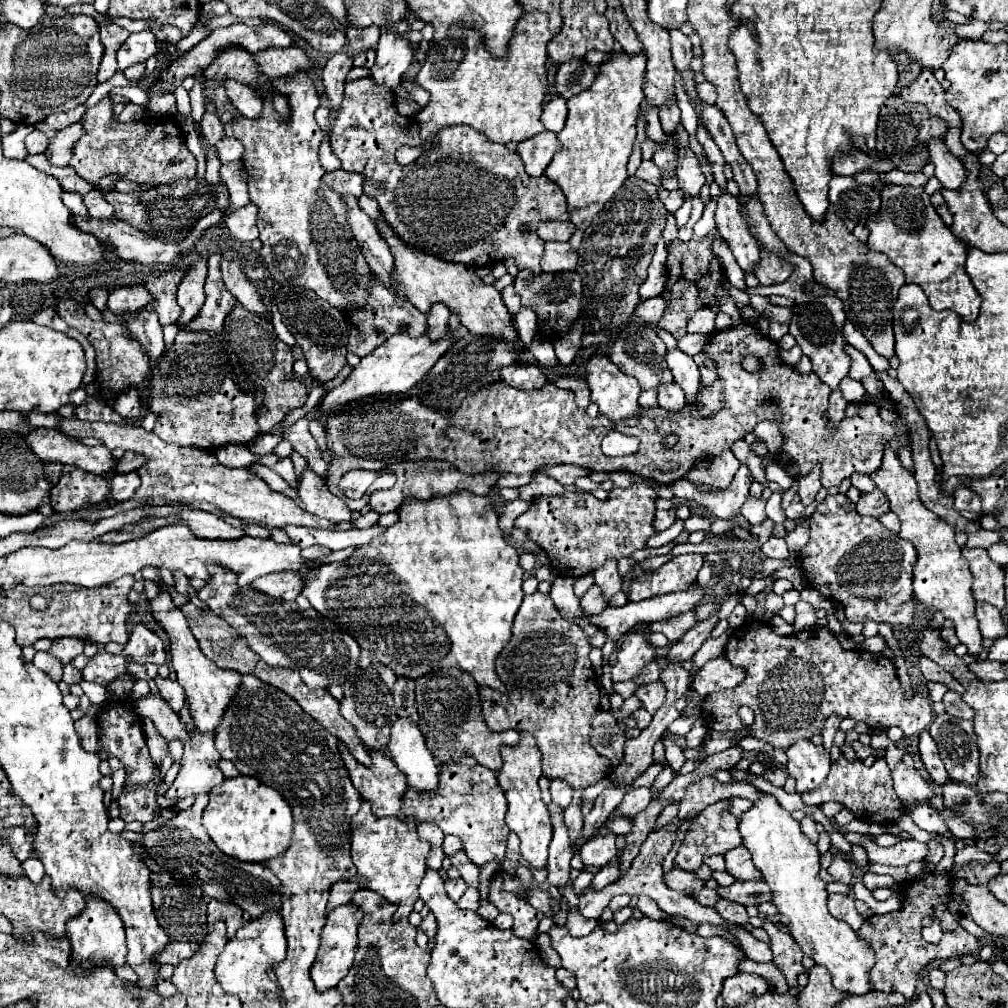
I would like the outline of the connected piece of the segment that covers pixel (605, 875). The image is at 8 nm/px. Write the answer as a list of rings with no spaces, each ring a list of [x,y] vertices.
[[[613,858],[607,866],[603,866],[597,874],[595,874],[595,878],[593,878],[593,886],[595,888],[605,888],[607,884],[611,884],[611,882],[615,882],[619,876],[621,876],[621,870],[619,870],[619,858]]]

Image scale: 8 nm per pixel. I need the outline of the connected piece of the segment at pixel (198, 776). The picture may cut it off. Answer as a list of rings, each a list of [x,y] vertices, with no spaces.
[[[185,704],[179,710],[179,718],[185,726],[185,730],[191,734],[191,740],[185,744],[183,752],[183,766],[167,790],[167,796],[171,798],[187,798],[187,796],[197,796],[201,792],[209,792],[217,784],[221,784],[225,778],[221,770],[217,768],[217,760],[221,758],[219,752],[215,752],[213,736],[203,734],[197,730],[193,724],[189,704]]]

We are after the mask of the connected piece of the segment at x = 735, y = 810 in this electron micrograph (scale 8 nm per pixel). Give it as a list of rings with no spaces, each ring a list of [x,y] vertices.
[[[729,798],[729,806],[731,806],[729,812],[739,818],[739,816],[743,816],[751,808],[751,804],[753,802],[751,800],[745,800],[745,798]]]

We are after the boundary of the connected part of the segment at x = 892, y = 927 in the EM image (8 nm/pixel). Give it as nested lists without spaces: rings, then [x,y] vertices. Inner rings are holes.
[[[925,874],[921,880],[913,882],[909,886],[909,892],[903,896],[903,908],[889,914],[873,914],[867,918],[857,932],[861,940],[865,940],[873,952],[875,952],[875,966],[869,970],[869,984],[871,990],[883,990],[883,992],[901,992],[907,1000],[915,994],[915,982],[921,968],[925,968],[931,960],[947,960],[947,958],[959,958],[963,954],[973,954],[973,950],[979,946],[979,940],[971,934],[967,934],[959,922],[949,914],[947,900],[949,900],[949,884],[951,876],[941,874]],[[915,888],[939,888],[947,890],[947,894],[933,894],[933,892],[915,892]],[[929,914],[935,914],[941,920],[943,931],[951,931],[951,934],[944,934],[937,944],[929,944],[921,938],[921,920]]]

